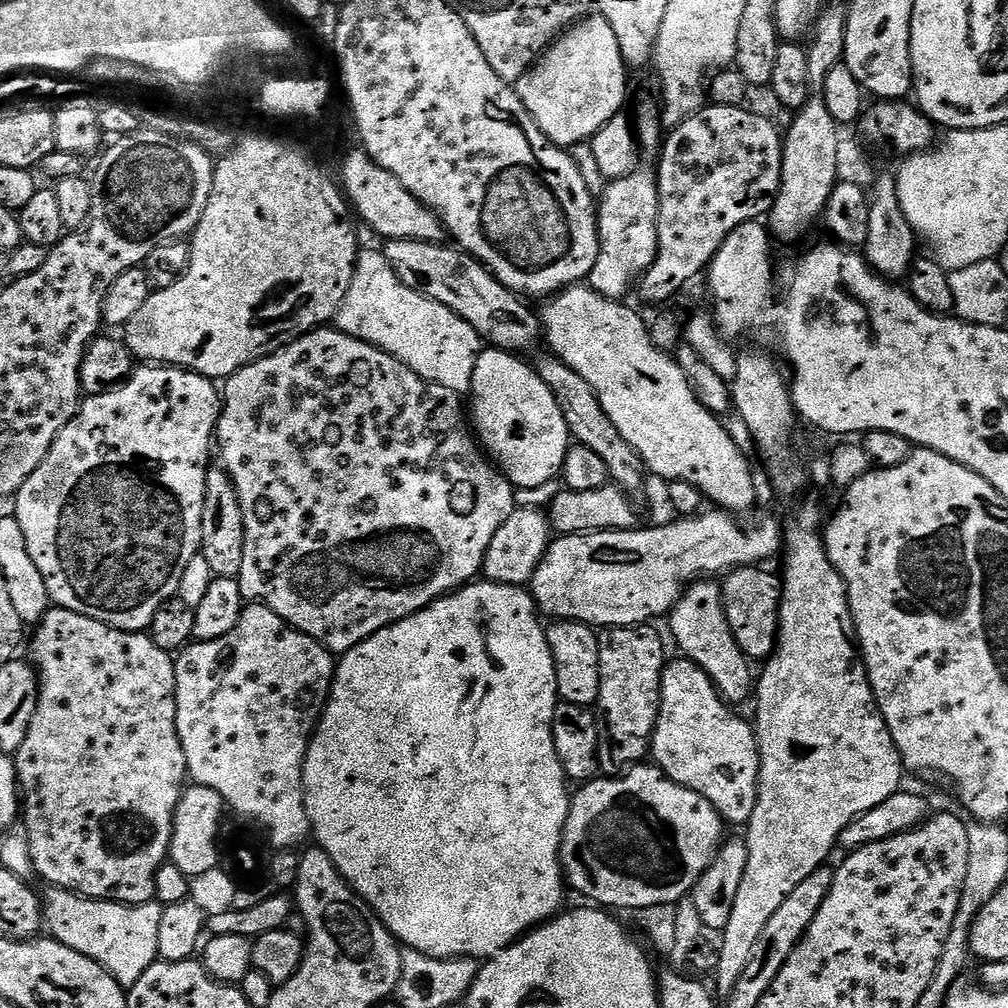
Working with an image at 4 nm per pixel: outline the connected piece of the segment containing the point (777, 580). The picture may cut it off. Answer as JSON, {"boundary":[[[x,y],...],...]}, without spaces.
{"boundary":[[[767,567],[734,568],[722,580],[724,609],[730,622],[730,630],[738,646],[749,661],[767,661],[776,650],[776,632],[780,629],[780,590],[782,580],[779,575],[767,572]]]}

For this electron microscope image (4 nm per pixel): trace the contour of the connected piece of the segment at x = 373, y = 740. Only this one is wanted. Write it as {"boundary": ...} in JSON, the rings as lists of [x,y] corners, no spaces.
{"boundary":[[[481,579],[479,582],[469,582],[463,588],[449,592],[441,600],[435,600],[433,604],[423,608],[421,612],[416,612],[413,616],[406,617],[405,620],[399,620],[397,624],[391,624],[378,630],[370,638],[366,638],[361,644],[354,646],[339,657],[336,675],[332,678],[332,692],[328,696],[328,703],[324,706],[324,714],[320,718],[319,725],[308,744],[308,753],[304,759],[304,801],[308,811],[310,832],[314,840],[316,836],[315,843],[326,854],[330,854],[334,866],[340,871],[349,888],[376,913],[376,917],[404,948],[413,948],[435,960],[458,960],[462,956],[470,956],[474,960],[487,961],[516,943],[525,932],[530,932],[533,928],[543,924],[545,920],[552,919],[565,907],[566,881],[564,870],[560,866],[560,843],[568,817],[570,803],[570,788],[568,792],[568,787],[570,784],[564,775],[564,767],[554,746],[552,719],[558,703],[556,667],[548,645],[545,625],[543,623],[540,625],[539,619],[541,620],[541,617],[538,615],[536,602],[527,587],[519,584],[493,584],[490,580]]]}

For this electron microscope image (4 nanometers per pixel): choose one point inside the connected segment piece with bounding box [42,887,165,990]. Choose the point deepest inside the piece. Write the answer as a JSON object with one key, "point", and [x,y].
{"point":[123,938]}

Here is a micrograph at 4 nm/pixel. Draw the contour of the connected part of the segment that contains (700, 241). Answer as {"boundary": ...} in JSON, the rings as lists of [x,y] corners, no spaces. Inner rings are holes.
{"boundary":[[[725,104],[701,107],[699,112],[687,116],[681,124],[667,133],[662,146],[660,168],[656,184],[660,187],[658,206],[658,254],[638,285],[638,293],[652,304],[664,304],[675,298],[691,280],[705,275],[706,269],[718,250],[738,226],[759,221],[772,211],[782,182],[784,141],[782,132],[772,120],[751,112],[748,106],[735,108]]]}

